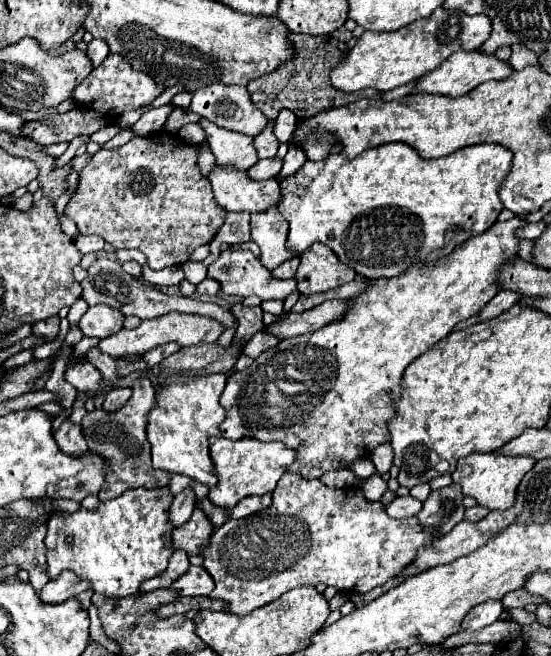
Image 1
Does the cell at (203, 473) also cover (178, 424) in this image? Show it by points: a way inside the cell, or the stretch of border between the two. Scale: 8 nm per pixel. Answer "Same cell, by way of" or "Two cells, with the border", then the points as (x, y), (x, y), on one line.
Same cell, by way of (203, 474), (185, 462)

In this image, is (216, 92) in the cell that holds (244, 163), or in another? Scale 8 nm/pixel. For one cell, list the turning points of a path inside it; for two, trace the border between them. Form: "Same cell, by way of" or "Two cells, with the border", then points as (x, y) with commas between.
Two cells, with the border (201, 119), (209, 120), (220, 128), (225, 128), (253, 139)

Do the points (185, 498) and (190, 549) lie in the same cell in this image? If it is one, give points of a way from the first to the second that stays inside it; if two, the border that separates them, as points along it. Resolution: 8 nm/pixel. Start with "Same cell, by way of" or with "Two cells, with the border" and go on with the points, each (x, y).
Two cells, with the border (175, 527), (182, 526), (182, 524), (185, 524), (190, 519), (190, 516), (192, 515), (194, 508), (197, 507)

